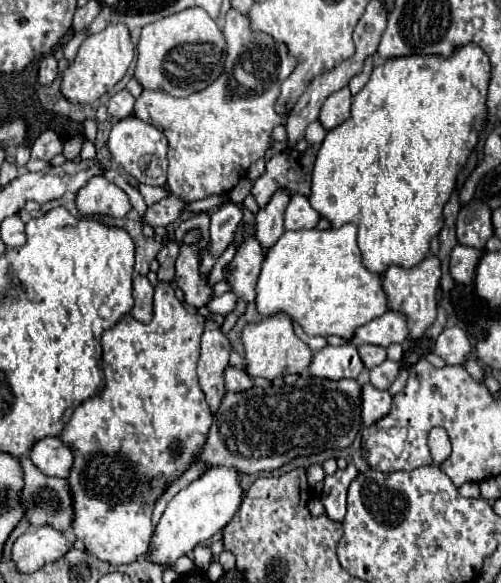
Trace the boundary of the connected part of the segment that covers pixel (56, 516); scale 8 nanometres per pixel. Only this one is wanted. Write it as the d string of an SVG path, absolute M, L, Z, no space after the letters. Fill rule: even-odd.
M21 457L21 465L25 471L25 489L21 493L21 503L27 509L31 525L51 525L59 531L67 531L73 519L67 481L43 475L29 461L29 457Z

